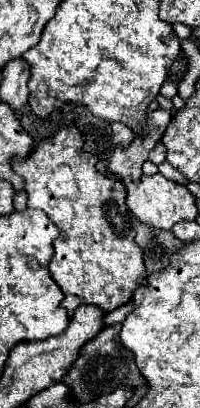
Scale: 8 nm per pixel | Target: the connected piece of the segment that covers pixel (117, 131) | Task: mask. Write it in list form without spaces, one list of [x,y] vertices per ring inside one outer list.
[[[112,123],[112,141],[116,145],[128,147],[128,143],[132,143],[132,139],[134,139],[134,133],[124,123]]]

